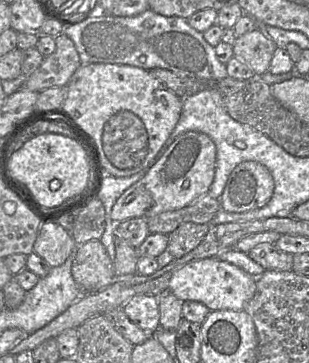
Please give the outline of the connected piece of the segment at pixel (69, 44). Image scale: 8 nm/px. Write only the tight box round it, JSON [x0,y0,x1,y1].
[20,34,82,92]

